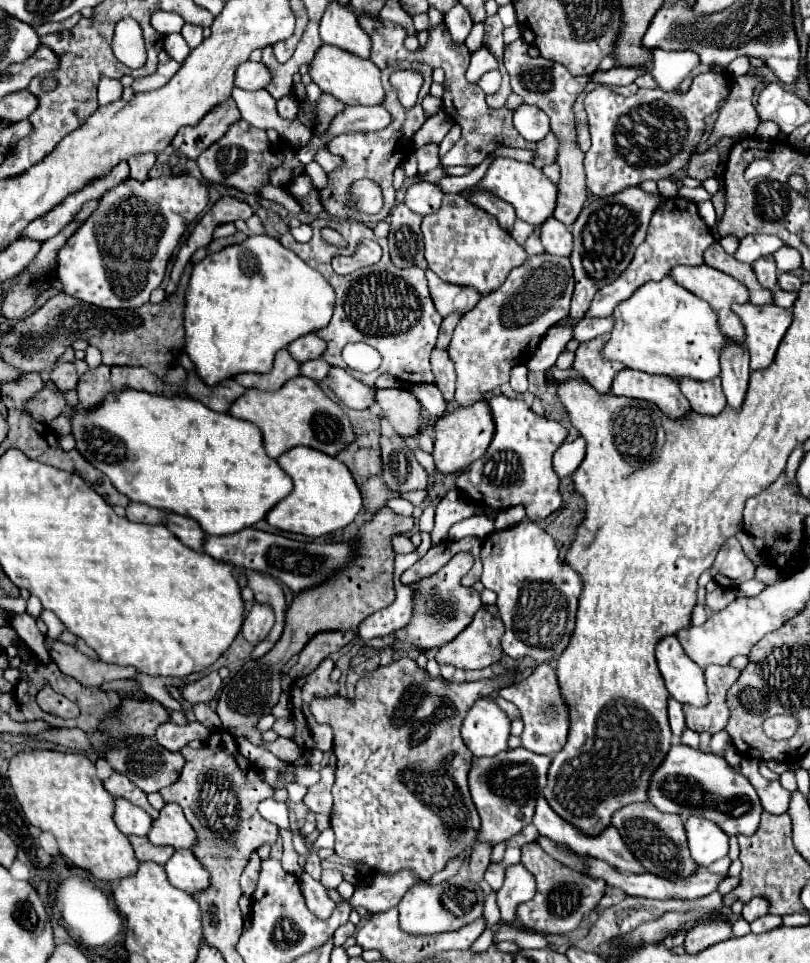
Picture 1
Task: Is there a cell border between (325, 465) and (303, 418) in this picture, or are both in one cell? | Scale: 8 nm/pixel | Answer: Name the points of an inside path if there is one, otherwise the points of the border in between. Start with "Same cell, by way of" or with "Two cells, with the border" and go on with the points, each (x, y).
Two cells, with the border (277, 459), (279, 456), (285, 455), (285, 452), (289, 452), (289, 450), (297, 446), (306, 446), (326, 455), (338, 457)

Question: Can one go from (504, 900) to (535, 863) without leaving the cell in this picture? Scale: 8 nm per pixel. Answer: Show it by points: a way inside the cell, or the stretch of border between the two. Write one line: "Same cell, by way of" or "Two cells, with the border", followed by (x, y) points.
Two cells, with the border (516, 921), (516, 907), (527, 904), (533, 898), (534, 893), (536, 893), (534, 876), (520, 863)

